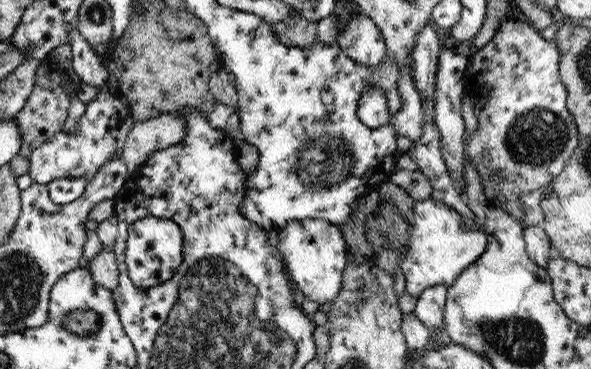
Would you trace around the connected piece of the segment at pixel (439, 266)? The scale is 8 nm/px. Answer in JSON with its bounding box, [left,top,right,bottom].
[401,197,487,298]

